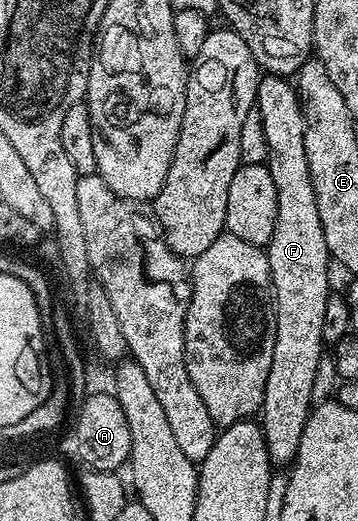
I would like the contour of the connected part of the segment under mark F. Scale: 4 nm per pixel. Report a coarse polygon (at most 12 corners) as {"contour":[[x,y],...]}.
{"contour":[[288,77],[255,108],[277,215],[275,348],[259,411],[292,463],[315,403],[331,259]]}

